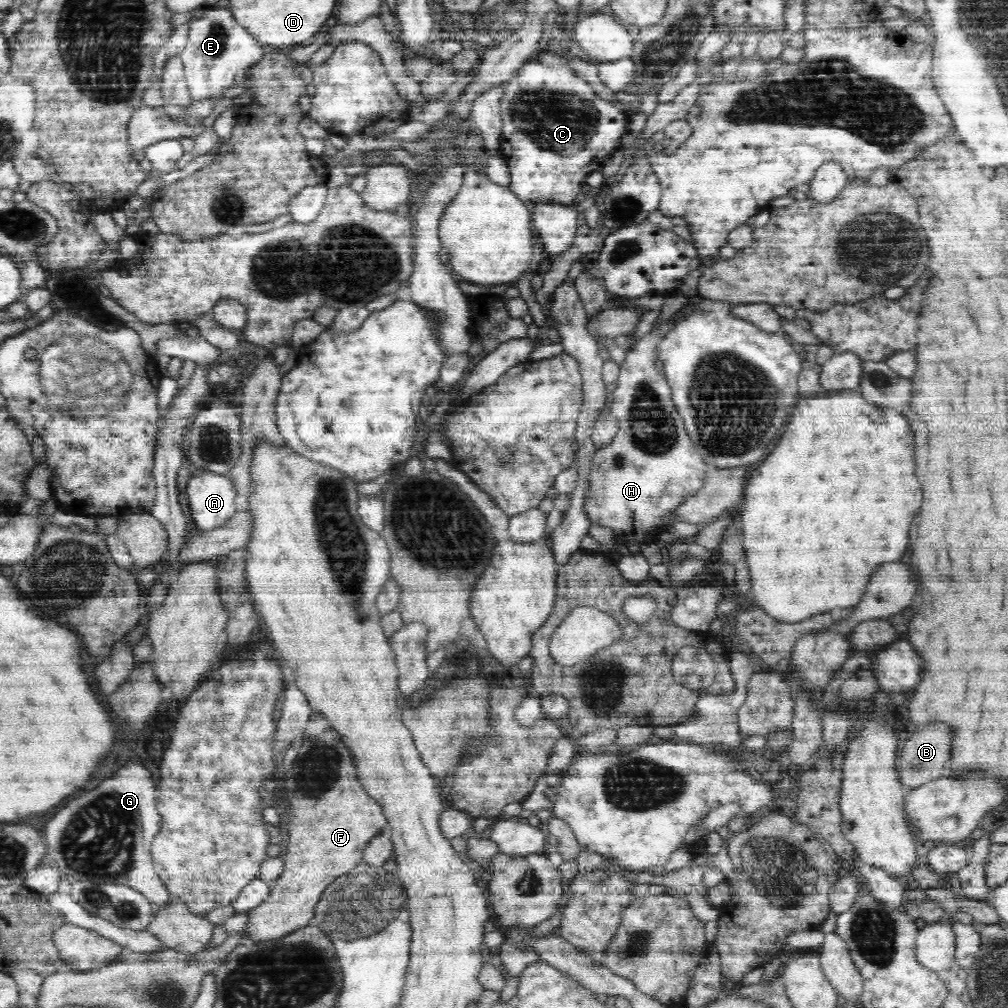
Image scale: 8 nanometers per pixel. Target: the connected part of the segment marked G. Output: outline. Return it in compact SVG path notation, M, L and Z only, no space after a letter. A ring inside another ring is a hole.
M130 762L122 770L118 770L112 780L104 780L98 788L86 794L86 798L76 798L68 802L58 814L54 814L46 828L42 832L47 852L50 852L52 860L60 866L62 874L72 876L72 872L82 874L82 878L90 882L100 882L106 884L119 884L130 886L150 901L150 904L156 905L157 908L165 908L174 898L170 891L164 887L162 881L154 874L152 866L152 854L150 846L152 840L158 834L158 826L162 824L160 814L156 812L156 784L152 780L150 771L142 765L141 762Z

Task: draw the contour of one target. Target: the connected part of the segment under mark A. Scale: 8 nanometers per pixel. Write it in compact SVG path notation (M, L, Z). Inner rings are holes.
M200 471L190 478L187 493L192 520L200 531L226 524L241 507L228 475Z

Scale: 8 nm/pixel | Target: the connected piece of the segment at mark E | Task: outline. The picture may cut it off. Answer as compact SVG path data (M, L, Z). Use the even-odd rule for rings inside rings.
M214 8L205 12L203 17L188 23L188 39L180 58L184 62L184 78L190 90L192 104L208 98L220 102L228 88L238 84L241 72L252 68L264 58L267 47L261 45L241 24L238 24L231 9Z

